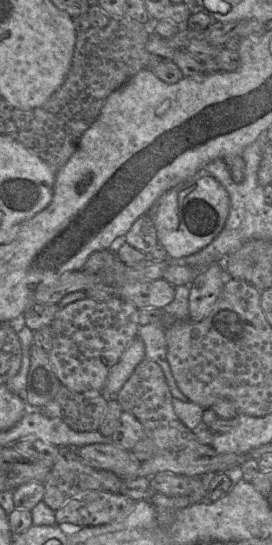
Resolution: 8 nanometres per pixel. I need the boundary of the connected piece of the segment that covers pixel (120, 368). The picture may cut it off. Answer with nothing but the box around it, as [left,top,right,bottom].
[103,336,145,398]

